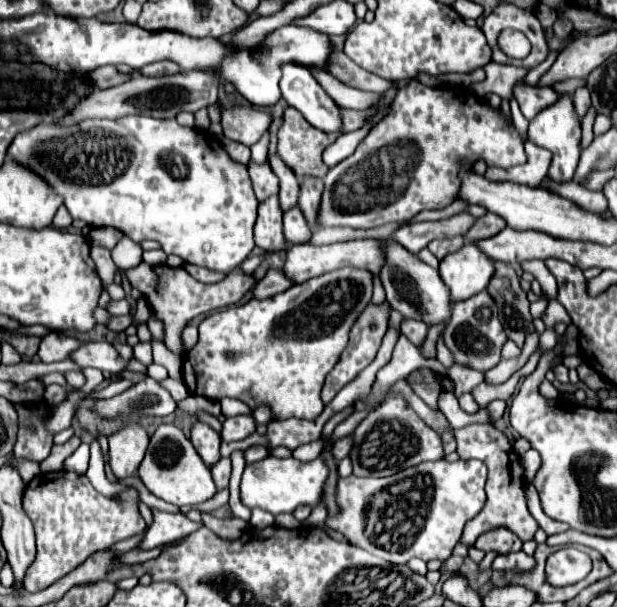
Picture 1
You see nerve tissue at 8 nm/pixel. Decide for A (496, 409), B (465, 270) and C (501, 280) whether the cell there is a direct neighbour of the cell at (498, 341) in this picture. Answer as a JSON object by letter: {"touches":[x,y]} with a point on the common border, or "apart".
{"A":"apart","B":{"touches":[470,297]},"C":{"touches":[497,313]}}

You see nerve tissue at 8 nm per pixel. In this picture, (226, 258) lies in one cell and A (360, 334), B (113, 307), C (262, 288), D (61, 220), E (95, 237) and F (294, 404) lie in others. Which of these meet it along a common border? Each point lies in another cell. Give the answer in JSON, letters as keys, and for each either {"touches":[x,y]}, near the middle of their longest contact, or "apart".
{"A":"apart","B":"apart","C":"apart","D":{"touches":[68,211]},"E":{"touches":[111,227]},"F":"apart"}

